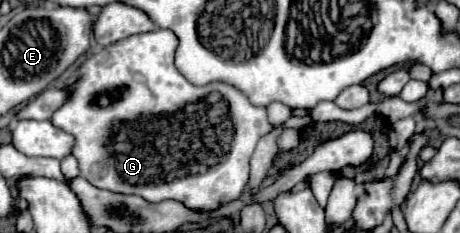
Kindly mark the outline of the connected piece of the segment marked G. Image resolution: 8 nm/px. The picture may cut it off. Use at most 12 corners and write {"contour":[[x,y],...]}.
{"contour":[[177,36],[115,42],[53,124],[81,176],[149,202],[241,198],[267,112],[191,84]]}

